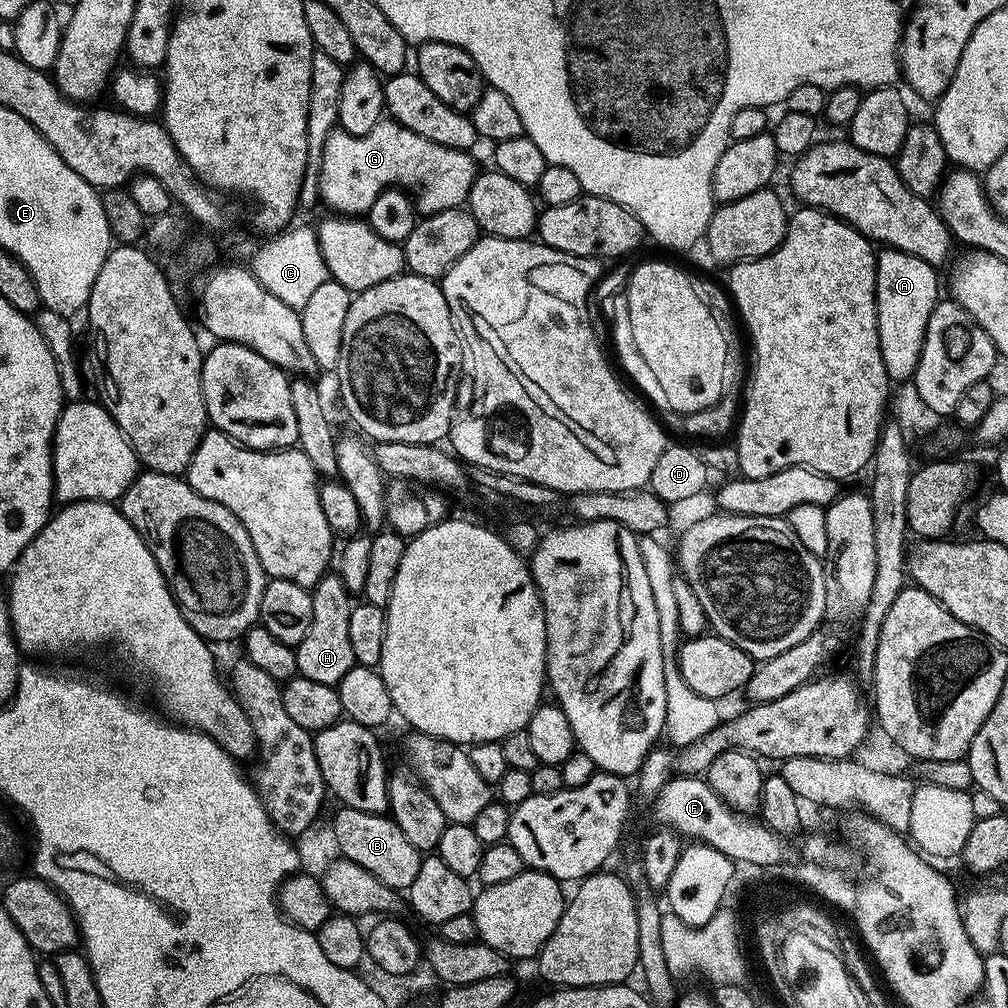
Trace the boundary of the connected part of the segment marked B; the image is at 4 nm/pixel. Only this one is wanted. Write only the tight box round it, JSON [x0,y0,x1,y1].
[330,806,422,890]

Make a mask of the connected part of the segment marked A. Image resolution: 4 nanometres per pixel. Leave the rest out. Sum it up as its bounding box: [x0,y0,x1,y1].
[876,247,942,381]

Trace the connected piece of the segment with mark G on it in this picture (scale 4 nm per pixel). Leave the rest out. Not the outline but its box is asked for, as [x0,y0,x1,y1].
[319,118,478,218]

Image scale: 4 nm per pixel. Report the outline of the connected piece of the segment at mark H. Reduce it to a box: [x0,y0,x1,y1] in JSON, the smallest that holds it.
[295,574,357,686]

